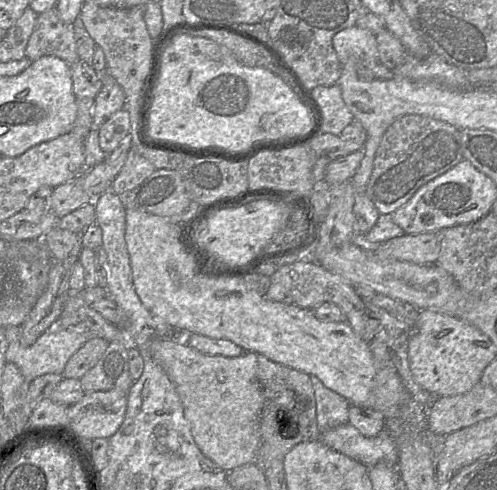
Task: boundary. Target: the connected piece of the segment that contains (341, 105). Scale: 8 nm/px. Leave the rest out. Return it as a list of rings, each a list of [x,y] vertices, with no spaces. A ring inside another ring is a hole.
[[[340,85],[317,86],[311,92],[321,108],[319,132],[340,135],[355,119],[346,106]]]

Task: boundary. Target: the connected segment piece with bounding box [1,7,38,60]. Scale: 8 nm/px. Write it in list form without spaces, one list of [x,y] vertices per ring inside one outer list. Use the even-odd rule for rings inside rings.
[[[27,7],[21,17],[6,31],[1,44],[8,49],[11,60],[21,60],[25,57],[25,50],[33,33],[37,16],[38,14]]]

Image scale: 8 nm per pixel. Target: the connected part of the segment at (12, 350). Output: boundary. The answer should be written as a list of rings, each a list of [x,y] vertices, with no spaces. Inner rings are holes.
[[[82,323],[74,327],[52,326],[41,334],[30,346],[24,347],[21,344],[21,326],[5,327],[5,336],[8,342],[8,349],[5,353],[6,362],[14,363],[27,382],[45,374],[62,374],[69,359],[90,339],[96,335]]]

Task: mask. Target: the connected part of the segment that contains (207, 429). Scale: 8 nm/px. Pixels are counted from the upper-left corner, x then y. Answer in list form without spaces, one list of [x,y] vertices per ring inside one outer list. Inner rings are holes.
[[[154,338],[150,353],[174,384],[202,453],[226,472],[255,463],[263,409],[257,354],[246,351],[238,357],[209,356],[172,338]]]

